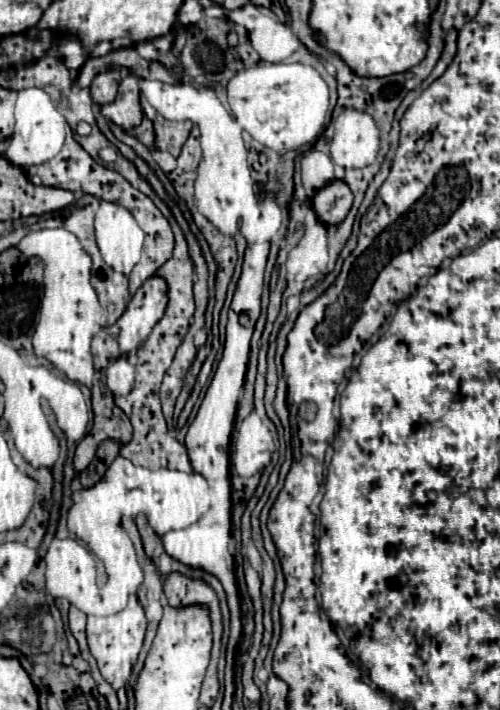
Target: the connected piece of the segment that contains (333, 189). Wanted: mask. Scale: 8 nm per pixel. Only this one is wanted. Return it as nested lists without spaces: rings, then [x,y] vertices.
[[[332,180],[312,196],[312,206],[324,224],[340,224],[352,208],[352,190],[342,180]]]

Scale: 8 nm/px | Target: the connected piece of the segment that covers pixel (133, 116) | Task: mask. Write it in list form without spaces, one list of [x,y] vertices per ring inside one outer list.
[[[128,74],[120,82],[120,90],[118,90],[116,100],[112,104],[102,106],[102,114],[124,130],[132,130],[132,128],[140,126],[142,108],[140,108],[138,96],[140,96],[138,78],[134,74]]]

